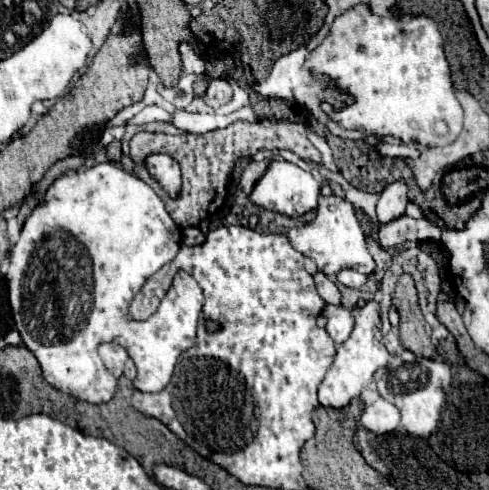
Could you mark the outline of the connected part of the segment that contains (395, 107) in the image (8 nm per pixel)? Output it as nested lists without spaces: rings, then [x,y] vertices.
[[[357,4],[333,20],[329,34],[305,58],[305,70],[327,76],[331,86],[353,96],[353,104],[341,108],[333,108],[329,102],[321,104],[321,110],[341,128],[395,136],[423,146],[445,146],[459,136],[463,126],[463,110],[455,98],[443,38],[427,16],[383,18],[367,4]]]

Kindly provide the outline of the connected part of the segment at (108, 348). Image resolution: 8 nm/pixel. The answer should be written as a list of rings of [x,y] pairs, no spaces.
[[[105,342],[105,344],[99,346],[99,354],[101,354],[107,370],[109,370],[115,378],[119,378],[119,376],[123,374],[123,364],[125,364],[127,358],[129,358],[129,356],[127,356],[127,350],[121,348],[119,344]]]

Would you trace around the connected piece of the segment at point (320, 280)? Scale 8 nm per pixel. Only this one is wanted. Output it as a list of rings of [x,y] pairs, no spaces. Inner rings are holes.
[[[317,272],[313,278],[315,278],[315,288],[317,288],[319,296],[325,302],[329,302],[329,304],[341,304],[341,294],[339,294],[337,286],[323,272]]]

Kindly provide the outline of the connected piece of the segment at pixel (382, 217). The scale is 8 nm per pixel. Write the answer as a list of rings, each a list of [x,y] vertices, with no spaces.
[[[393,182],[389,184],[379,202],[377,202],[377,218],[379,224],[387,224],[391,220],[397,220],[399,216],[405,214],[405,206],[407,206],[407,186],[405,182]]]

